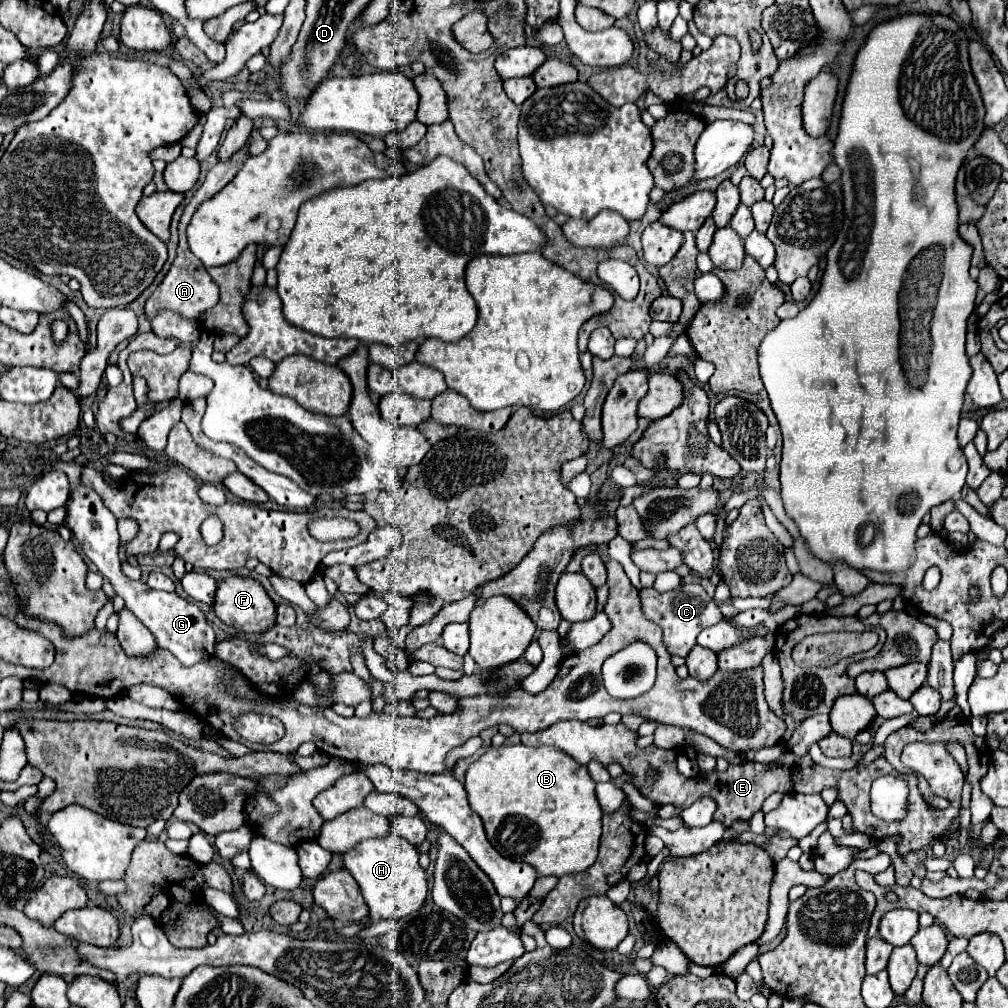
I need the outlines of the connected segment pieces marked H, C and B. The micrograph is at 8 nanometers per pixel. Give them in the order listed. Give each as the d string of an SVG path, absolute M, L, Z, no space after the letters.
M400 837L364 839L350 851L342 853L344 867L360 885L362 897L370 909L370 919L402 919L424 905L426 899L426 873L418 865L418 851L412 843Z
M684 583L678 589L672 589L666 593L658 593L652 587L644 587L639 591L639 597L646 618L662 627L662 631L664 631L662 641L670 655L686 657L690 653L690 649L696 645L698 633L702 629L722 621L722 613L718 609L718 605L714 603L712 597L708 597L708 593L698 583Z
M492 747L470 765L464 787L472 811L480 815L488 841L500 855L532 865L540 877L580 873L596 861L598 841L602 835L602 809L594 793L596 783L588 775L588 767L580 765L568 753L556 747Z

